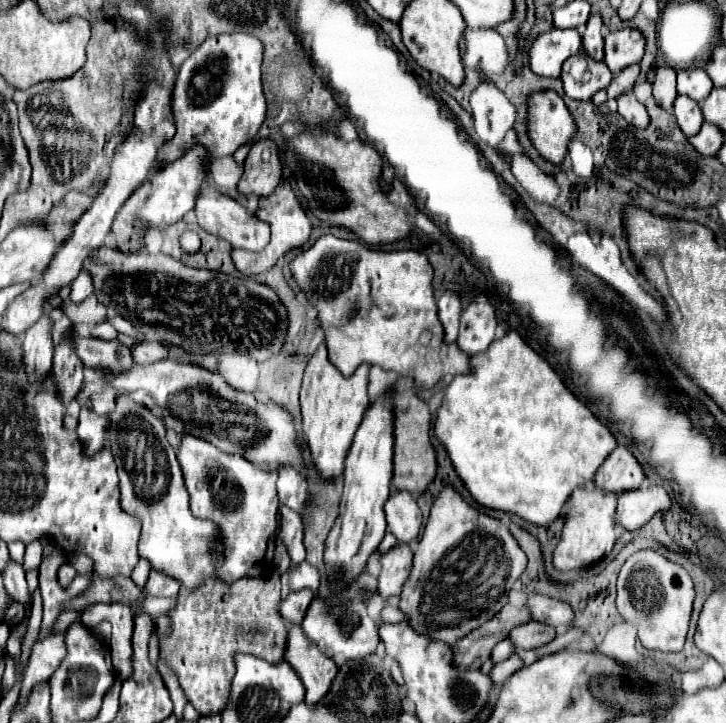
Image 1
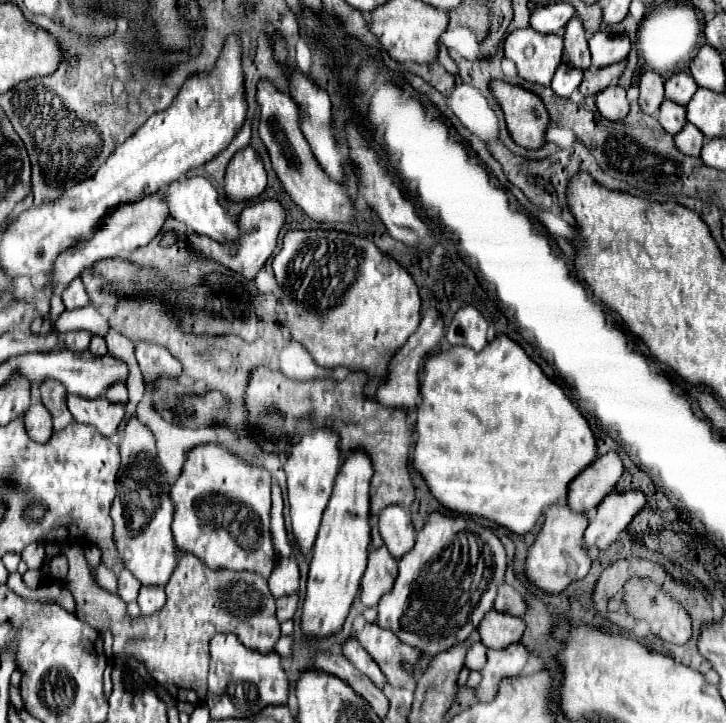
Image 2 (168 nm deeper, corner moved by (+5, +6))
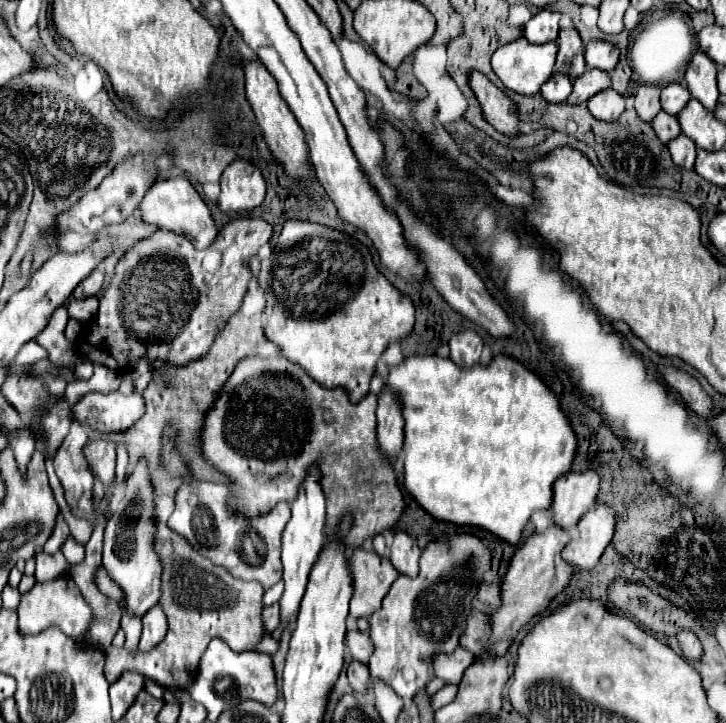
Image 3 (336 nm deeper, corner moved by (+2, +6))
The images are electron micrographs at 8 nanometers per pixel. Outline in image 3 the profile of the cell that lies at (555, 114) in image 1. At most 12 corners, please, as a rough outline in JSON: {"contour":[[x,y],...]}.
{"contour":[[469,72],[485,120],[517,134],[517,106],[485,74]]}

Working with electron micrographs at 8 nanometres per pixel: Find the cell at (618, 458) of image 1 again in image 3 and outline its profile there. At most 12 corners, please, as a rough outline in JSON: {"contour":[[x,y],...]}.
{"contour":[[595,470],[553,484],[553,524],[573,528],[595,504]]}

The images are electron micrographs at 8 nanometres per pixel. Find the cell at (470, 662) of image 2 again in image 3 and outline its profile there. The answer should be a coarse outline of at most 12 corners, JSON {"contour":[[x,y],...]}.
{"contour":[[465,648],[433,656],[437,678],[459,684],[463,672],[473,664]]}

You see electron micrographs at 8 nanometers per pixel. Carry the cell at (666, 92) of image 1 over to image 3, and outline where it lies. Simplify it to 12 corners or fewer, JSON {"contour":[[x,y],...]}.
{"contour":[[637,88],[635,110],[643,122],[651,122],[661,110],[661,88]]}

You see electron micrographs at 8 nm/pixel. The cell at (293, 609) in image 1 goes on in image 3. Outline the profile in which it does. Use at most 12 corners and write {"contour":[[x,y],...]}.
{"contour":[[279,604],[263,608],[263,628],[271,634],[279,626]]}

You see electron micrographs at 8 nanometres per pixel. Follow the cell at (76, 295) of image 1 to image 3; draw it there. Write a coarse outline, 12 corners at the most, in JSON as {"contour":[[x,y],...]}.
{"contour":[[95,296],[71,300],[69,316],[87,324],[95,318]]}

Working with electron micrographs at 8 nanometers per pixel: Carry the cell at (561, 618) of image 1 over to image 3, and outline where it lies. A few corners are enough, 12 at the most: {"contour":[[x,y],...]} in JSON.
{"contour":[[481,584],[473,608],[493,612],[501,606],[499,584]]}

